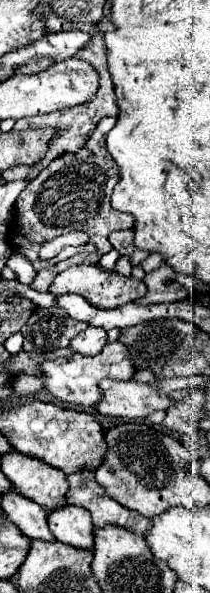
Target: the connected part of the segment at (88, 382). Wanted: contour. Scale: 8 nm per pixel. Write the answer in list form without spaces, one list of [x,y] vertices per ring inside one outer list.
[[[120,342],[106,344],[104,350],[96,356],[72,354],[68,358],[56,358],[40,364],[40,376],[42,376],[44,388],[54,396],[54,400],[62,404],[78,404],[78,406],[94,406],[94,402],[98,402],[98,398],[102,396],[102,392],[98,390],[98,382],[102,378],[130,380],[134,372],[136,370],[132,368],[130,352]]]

